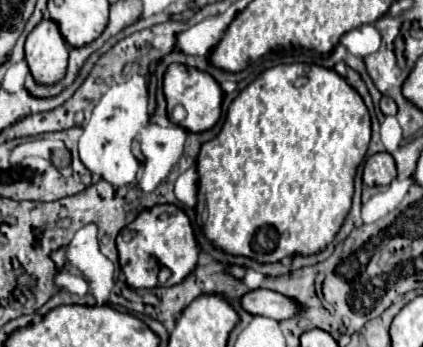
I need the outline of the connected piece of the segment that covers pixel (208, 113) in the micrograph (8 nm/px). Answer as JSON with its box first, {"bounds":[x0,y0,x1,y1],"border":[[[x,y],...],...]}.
{"bounds":[164,64,222,132],"border":[[[170,64],[168,70],[164,72],[164,98],[166,98],[166,108],[168,108],[168,116],[172,118],[172,112],[176,106],[182,106],[186,116],[182,120],[178,120],[178,124],[182,128],[186,128],[188,132],[204,132],[210,130],[222,114],[222,88],[220,84],[208,74],[202,72],[198,68],[190,68],[184,64]]]}

